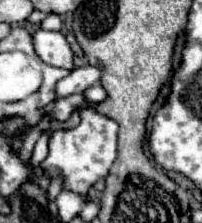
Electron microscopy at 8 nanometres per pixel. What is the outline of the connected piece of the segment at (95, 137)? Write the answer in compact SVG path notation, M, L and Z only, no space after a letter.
M95 108L81 110L81 122L77 128L61 128L49 136L49 154L41 162L41 168L49 180L61 178L63 190L71 190L83 198L89 198L89 188L107 176L117 156L118 124L99 114Z

